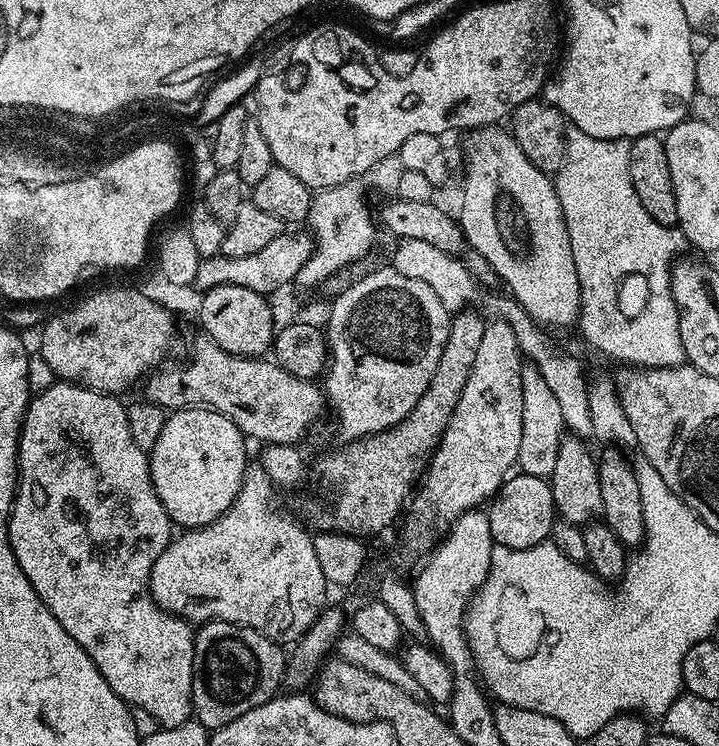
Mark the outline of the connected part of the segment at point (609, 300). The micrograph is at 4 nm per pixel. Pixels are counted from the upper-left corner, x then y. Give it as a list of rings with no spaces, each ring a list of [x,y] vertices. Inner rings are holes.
[[[569,127],[566,132],[566,139],[564,141],[564,163],[561,164],[559,170],[554,173],[554,183],[556,185],[556,193],[558,194],[558,202],[562,206],[562,218],[566,222],[566,234],[570,234],[570,250],[574,254],[574,270],[578,274],[578,282],[580,283],[580,319],[578,321],[578,328],[581,328],[584,332],[589,331],[588,340],[592,343],[594,351],[601,352],[602,355],[609,356],[612,360],[621,360],[619,362],[621,365],[635,366],[637,368],[673,368],[676,364],[685,363],[684,351],[682,350],[682,334],[678,330],[676,303],[672,297],[672,266],[677,257],[683,253],[680,251],[686,248],[686,241],[679,227],[673,226],[667,228],[658,222],[654,222],[654,218],[650,218],[650,214],[646,214],[646,206],[642,206],[642,202],[638,199],[638,190],[634,190],[634,182],[630,178],[631,149],[631,143],[626,140],[590,138],[590,134],[586,134],[582,130],[578,130],[574,127]],[[599,248],[604,252],[608,252],[609,264],[598,265],[596,273],[592,276],[592,252],[598,251]],[[631,276],[632,296],[624,296],[624,287],[627,286],[628,279],[630,279]]]

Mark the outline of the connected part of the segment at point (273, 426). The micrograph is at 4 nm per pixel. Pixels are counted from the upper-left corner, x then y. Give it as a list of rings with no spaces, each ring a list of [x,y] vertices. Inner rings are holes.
[[[197,336],[192,357],[185,364],[169,363],[147,377],[143,385],[146,399],[165,410],[213,408],[233,420],[245,437],[264,440],[265,445],[299,445],[300,439],[315,426],[316,419],[326,409],[323,387],[311,380],[294,378],[294,374],[282,370],[275,359],[235,356],[207,336]]]

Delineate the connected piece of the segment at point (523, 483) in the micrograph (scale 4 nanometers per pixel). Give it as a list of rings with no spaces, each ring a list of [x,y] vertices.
[[[521,471],[509,475],[492,497],[486,511],[493,545],[501,544],[510,550],[526,550],[545,543],[551,537],[552,524],[558,518],[551,483],[545,477]]]

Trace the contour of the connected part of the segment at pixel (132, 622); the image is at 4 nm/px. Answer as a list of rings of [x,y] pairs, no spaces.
[[[57,382],[50,390],[35,393],[28,401],[28,409],[24,415],[24,424],[20,428],[20,455],[16,457],[18,479],[16,496],[12,500],[12,512],[8,515],[8,537],[14,550],[14,558],[18,566],[22,566],[22,574],[30,578],[30,586],[42,598],[42,602],[62,622],[62,630],[86,650],[86,654],[98,666],[98,674],[106,678],[110,690],[118,694],[124,703],[132,708],[147,710],[154,714],[156,721],[166,728],[182,726],[193,719],[192,715],[192,679],[194,678],[194,628],[187,620],[169,612],[163,612],[154,602],[148,589],[150,570],[154,570],[154,562],[158,562],[158,554],[166,550],[166,546],[174,539],[174,525],[166,514],[166,506],[158,498],[152,485],[152,475],[148,465],[149,453],[138,442],[134,442],[128,425],[128,410],[121,397],[107,392],[95,392],[81,384]]]

